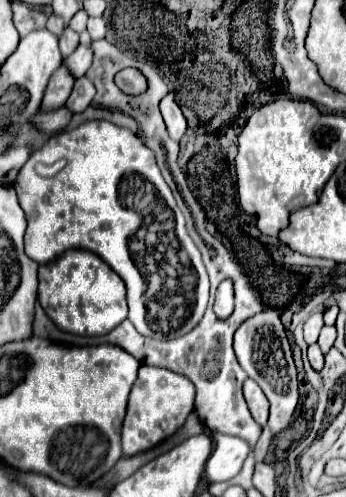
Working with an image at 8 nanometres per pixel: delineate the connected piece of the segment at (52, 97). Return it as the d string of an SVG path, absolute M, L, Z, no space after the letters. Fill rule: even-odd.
M62 65L52 77L50 77L50 83L46 87L46 93L44 93L44 101L42 101L42 111L54 111L58 107L62 107L72 91L72 85L74 85L74 77L68 73L68 69Z

